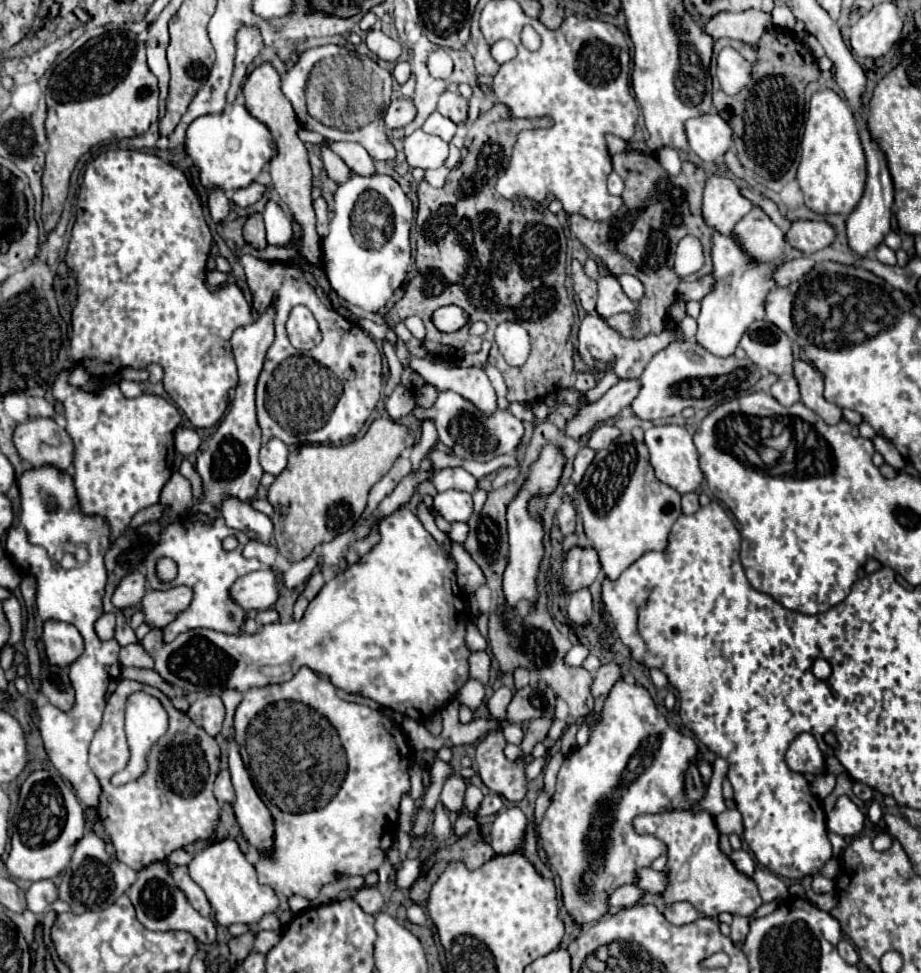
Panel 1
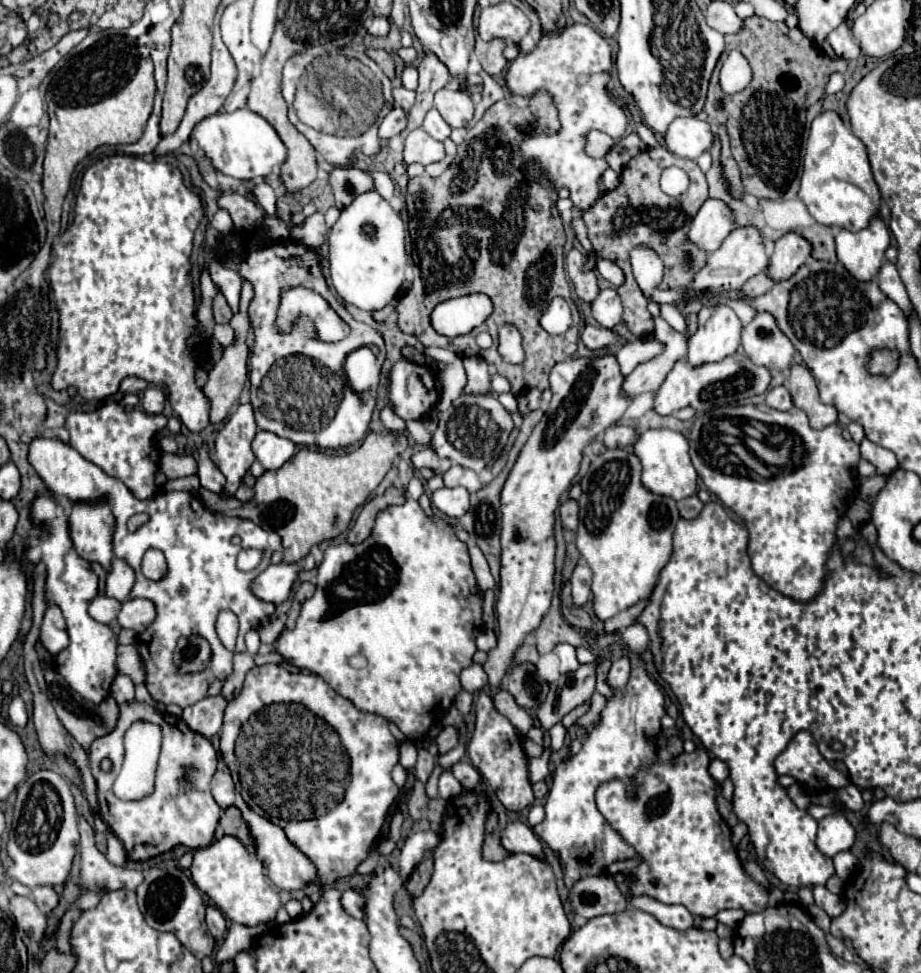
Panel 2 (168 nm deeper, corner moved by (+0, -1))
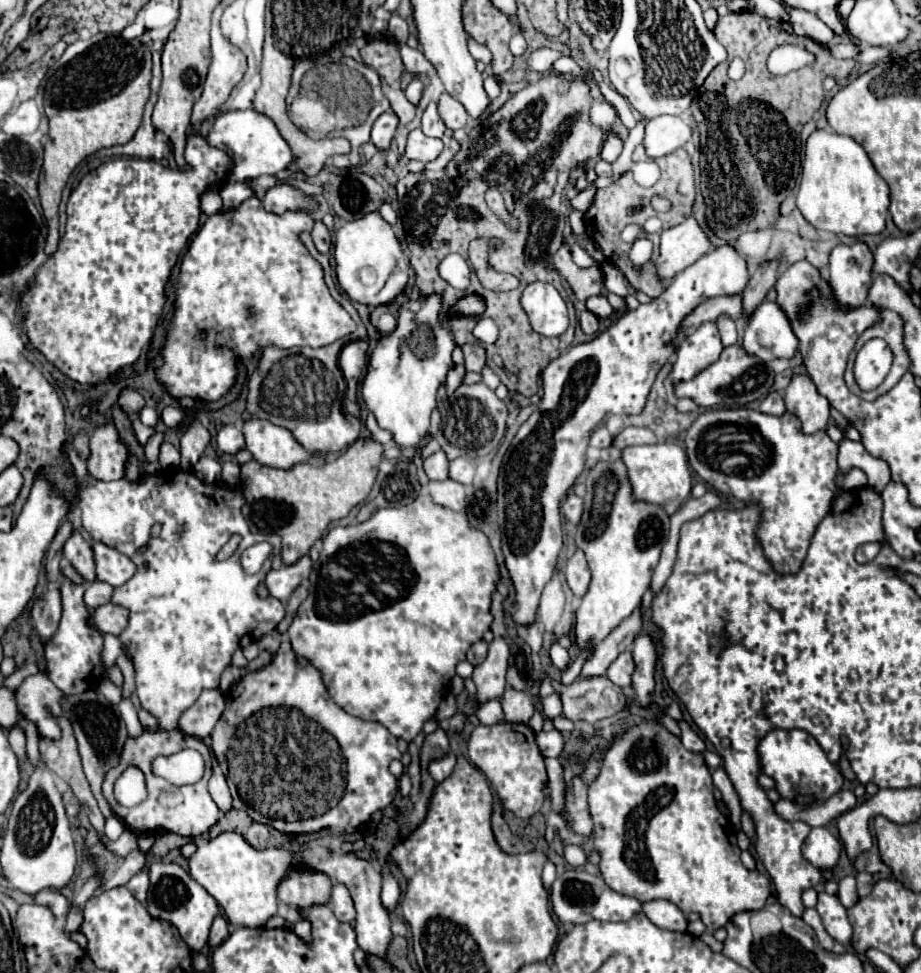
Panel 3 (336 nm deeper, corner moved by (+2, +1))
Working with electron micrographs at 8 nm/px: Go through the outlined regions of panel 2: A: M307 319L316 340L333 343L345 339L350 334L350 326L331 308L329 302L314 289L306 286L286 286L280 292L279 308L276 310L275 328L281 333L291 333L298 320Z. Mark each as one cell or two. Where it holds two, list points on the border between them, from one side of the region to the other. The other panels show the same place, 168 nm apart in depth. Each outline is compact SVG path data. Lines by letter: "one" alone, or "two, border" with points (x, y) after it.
A: one

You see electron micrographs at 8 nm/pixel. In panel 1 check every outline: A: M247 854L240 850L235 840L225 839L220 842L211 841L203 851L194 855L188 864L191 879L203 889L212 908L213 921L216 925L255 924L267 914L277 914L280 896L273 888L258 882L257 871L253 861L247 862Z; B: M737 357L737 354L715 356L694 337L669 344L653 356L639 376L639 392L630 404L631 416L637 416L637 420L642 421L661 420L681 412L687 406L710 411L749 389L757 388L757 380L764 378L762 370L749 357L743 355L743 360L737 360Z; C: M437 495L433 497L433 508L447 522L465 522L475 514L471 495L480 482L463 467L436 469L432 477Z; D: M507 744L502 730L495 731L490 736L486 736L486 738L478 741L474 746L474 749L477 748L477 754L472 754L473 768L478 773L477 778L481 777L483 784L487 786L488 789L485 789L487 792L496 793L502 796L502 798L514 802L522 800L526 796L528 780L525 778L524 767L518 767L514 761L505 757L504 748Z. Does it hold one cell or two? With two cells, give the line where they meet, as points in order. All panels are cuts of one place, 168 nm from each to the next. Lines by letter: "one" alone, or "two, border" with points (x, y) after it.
A: one
B: one
C: two, border (438, 493), (455, 489), (467, 491), (471, 494)
D: one

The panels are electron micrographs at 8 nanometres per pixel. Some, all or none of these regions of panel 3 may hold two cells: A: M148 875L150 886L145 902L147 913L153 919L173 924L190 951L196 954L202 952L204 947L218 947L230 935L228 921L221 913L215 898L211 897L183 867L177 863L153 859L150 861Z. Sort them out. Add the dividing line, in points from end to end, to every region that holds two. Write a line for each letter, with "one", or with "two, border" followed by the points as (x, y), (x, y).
A: two, border (220, 913), (213, 918), (209, 927), (208, 945)

